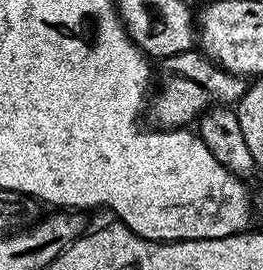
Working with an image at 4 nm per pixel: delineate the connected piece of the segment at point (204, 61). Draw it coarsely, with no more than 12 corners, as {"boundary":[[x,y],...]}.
{"boundary":[[199,50],[159,61],[151,123],[187,129],[239,104],[245,77]]}

